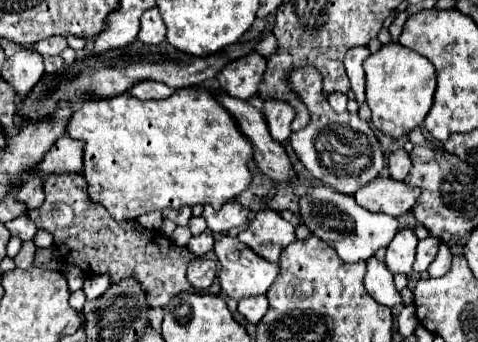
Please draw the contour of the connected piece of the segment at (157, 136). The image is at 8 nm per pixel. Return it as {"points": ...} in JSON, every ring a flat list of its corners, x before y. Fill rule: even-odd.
{"points":[[203,86,179,88,163,100,137,100,131,98,131,94,119,94,115,98,83,102,71,116,67,132,71,138,85,140,83,174,89,182,89,198,103,204,115,222,133,220,139,214,163,210,167,206,211,204,219,210,251,184,249,160,253,160,253,144,243,136,235,118,217,96]]}

